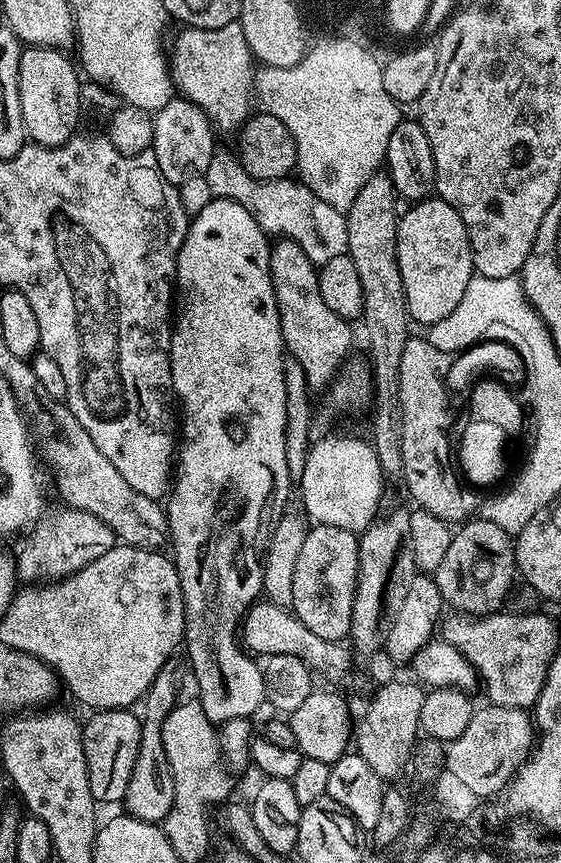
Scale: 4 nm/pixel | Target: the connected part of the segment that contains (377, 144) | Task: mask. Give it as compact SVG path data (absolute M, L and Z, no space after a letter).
M335 34L326 36L325 40L317 44L315 41L309 47L311 57L292 71L261 67L254 76L254 96L263 111L274 114L274 118L290 130L296 143L295 171L300 183L318 194L322 202L346 210L358 196L358 190L362 190L373 172L385 163L390 134L394 134L394 126L401 122L402 108L380 87L384 70L374 70L373 61L352 42L345 43L345 39L339 39Z

